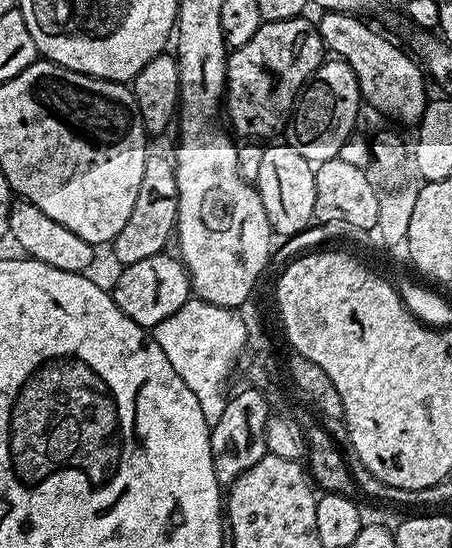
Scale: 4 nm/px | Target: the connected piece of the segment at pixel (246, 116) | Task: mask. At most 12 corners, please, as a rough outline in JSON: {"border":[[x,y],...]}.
{"border":[[301,17],[261,22],[228,56],[237,136],[285,130],[326,58]]}

